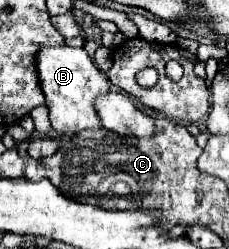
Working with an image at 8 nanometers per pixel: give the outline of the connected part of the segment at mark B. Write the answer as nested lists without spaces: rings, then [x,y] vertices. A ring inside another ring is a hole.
[[[67,45],[39,47],[35,55],[35,67],[39,85],[45,95],[45,105],[49,107],[49,119],[53,129],[59,135],[75,135],[83,129],[101,127],[99,117],[93,109],[93,101],[97,95],[109,91],[109,79],[103,75],[85,49],[71,49]]]

